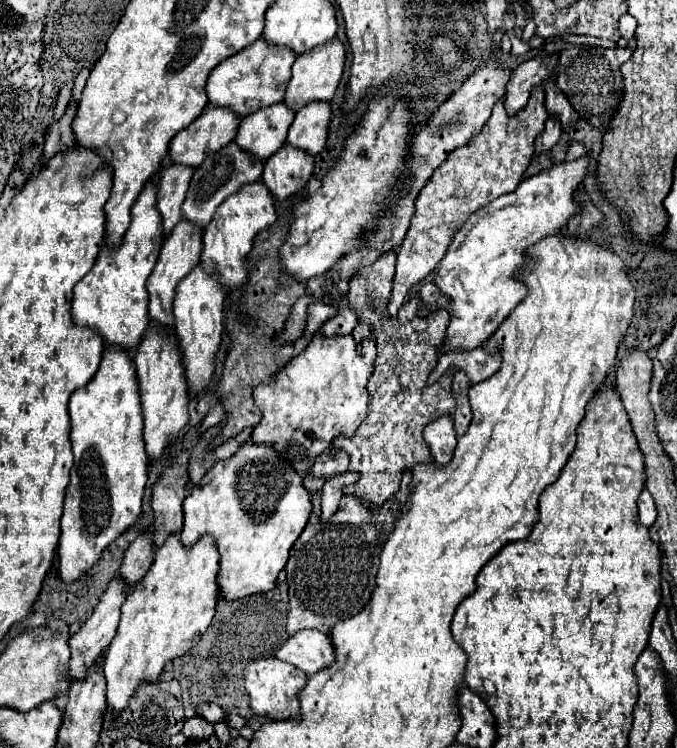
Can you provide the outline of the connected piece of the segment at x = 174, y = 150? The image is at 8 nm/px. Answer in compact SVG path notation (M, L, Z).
M208 107L190 127L182 129L170 143L170 159L176 165L196 167L202 161L234 141L238 131L238 117L230 109Z

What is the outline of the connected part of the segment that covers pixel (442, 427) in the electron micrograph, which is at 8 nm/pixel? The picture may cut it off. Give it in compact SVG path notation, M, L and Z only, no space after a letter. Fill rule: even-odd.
M448 415L438 417L430 425L426 425L424 439L428 443L432 459L438 465L446 465L452 459L452 453L456 447L456 433L454 433L452 419Z

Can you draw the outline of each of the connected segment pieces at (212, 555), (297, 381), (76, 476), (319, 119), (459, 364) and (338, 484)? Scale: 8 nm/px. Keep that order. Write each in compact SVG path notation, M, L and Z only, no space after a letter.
M170 535L166 543L156 551L150 571L142 577L142 581L138 581L132 587L132 591L128 593L122 605L122 619L116 637L112 639L104 657L104 677L108 683L106 713L112 711L114 717L122 715L122 711L128 707L128 701L132 699L132 695L142 683L156 683L166 663L182 657L184 653L190 651L194 643L198 643L198 637L202 637L202 633L208 629L214 617L214 609L218 601L218 585L216 585L218 563L220 563L220 553L212 537L202 537L194 547L186 549L180 543L178 535Z
M316 333L310 339L308 347L276 375L276 381L272 385L258 385L254 389L254 401L256 401L256 407L262 411L262 421L254 427L250 441L258 443L258 445L274 447L280 455L284 455L290 461L290 465L294 467L294 471L298 475L302 475L302 477L308 475L310 465L314 465L314 459L320 453L328 451L332 439L338 435L352 437L368 415L370 393L368 393L366 385L372 375L377 350L371 338L364 339L362 347L363 355L358 355L352 335L324 337L324 335Z
M108 347L92 381L70 397L70 441L74 467L64 499L62 535L58 547L58 577L74 583L96 565L104 549L114 543L142 511L148 457L142 441L142 407L132 357Z
M310 103L302 107L294 117L294 123L290 125L286 143L306 153L312 153L314 157L320 155L326 145L330 119L332 113L328 103Z
M482 343L474 349L454 349L454 353L440 353L440 359L428 377L428 385L442 377L442 373L446 373L450 367L464 369L472 383L480 383L500 369L500 349L488 351Z
M346 471L346 473L338 475L338 477L330 477L330 481L324 483L324 487L322 487L322 515L320 515L322 521L328 521L336 513L338 503L340 503L342 495L344 495L344 489L350 483L354 483L356 479L358 479L358 473Z

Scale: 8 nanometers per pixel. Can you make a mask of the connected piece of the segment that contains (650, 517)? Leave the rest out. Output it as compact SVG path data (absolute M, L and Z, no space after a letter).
M646 489L638 497L638 517L640 517L640 523L646 527L650 527L656 519L656 505L654 505L652 495Z

